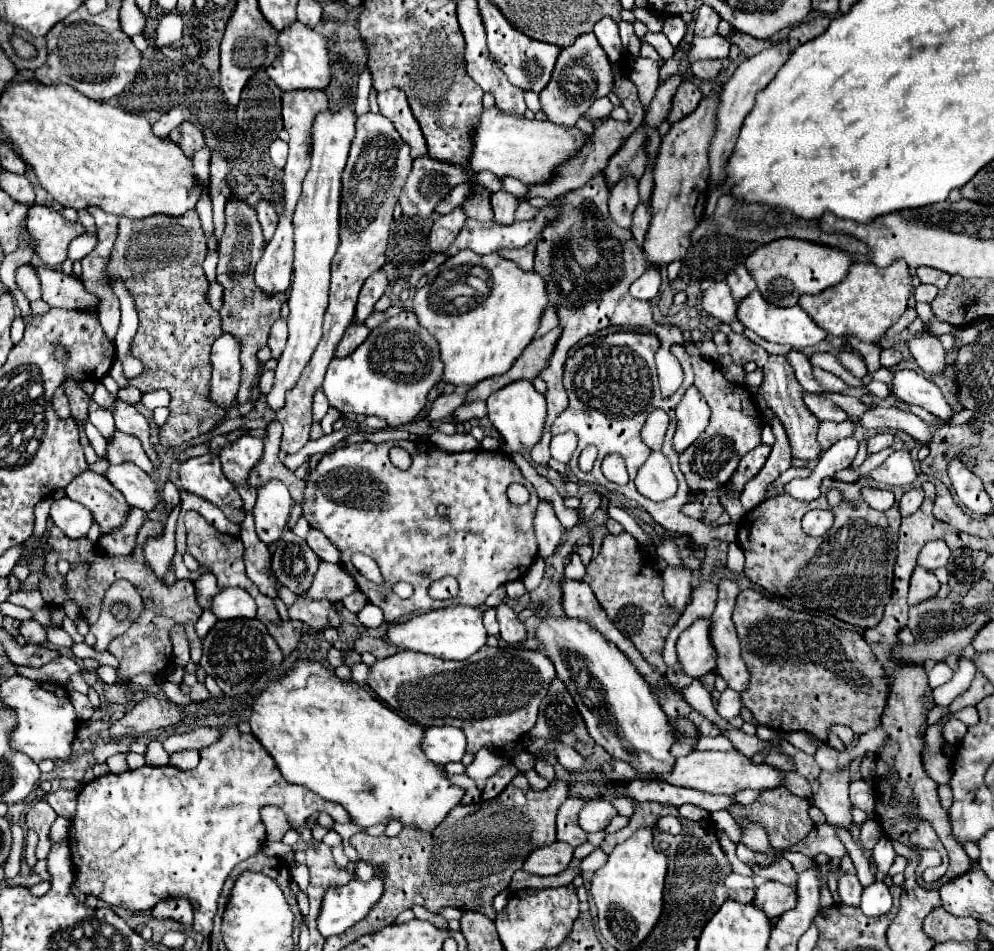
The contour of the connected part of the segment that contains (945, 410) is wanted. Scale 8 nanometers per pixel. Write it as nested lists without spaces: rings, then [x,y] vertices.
[[[902,368],[894,370],[892,394],[896,394],[906,404],[916,404],[916,406],[928,410],[936,418],[942,418],[942,420],[952,418],[952,408],[944,400],[940,388],[920,372],[902,370]]]

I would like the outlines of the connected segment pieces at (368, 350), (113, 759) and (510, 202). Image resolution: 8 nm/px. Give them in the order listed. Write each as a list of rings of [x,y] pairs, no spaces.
[[[400,312],[386,324],[374,328],[370,338],[366,338],[352,354],[334,358],[328,366],[322,390],[330,406],[342,414],[378,416],[394,428],[420,414],[426,404],[426,394],[440,382],[442,368],[432,334],[426,328],[420,328],[412,312]]]
[[[124,754],[110,756],[110,758],[106,760],[106,764],[110,766],[110,772],[112,772],[112,774],[122,774],[122,772],[128,770],[128,766],[126,766],[126,756],[124,756]]]
[[[504,190],[492,194],[490,198],[492,210],[494,210],[494,220],[500,224],[512,224],[514,222],[514,210],[518,206],[516,198]]]

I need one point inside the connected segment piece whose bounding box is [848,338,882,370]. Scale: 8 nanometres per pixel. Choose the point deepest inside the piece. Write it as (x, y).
(871, 351)

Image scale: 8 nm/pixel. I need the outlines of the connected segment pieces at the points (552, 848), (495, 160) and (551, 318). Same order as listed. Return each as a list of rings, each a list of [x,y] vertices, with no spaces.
[[[556,840],[554,844],[548,844],[544,848],[536,848],[524,862],[522,870],[530,874],[540,874],[540,876],[552,876],[560,874],[566,870],[568,862],[572,860],[574,848],[568,842]]]
[[[496,106],[482,108],[478,124],[472,128],[472,152],[468,156],[468,164],[474,172],[488,170],[496,176],[518,178],[524,184],[540,184],[552,176],[560,162],[576,156],[586,140],[588,138],[584,138],[576,128],[506,114]]]
[[[548,306],[548,308],[544,310],[544,314],[542,314],[542,320],[540,320],[540,326],[538,326],[536,334],[534,334],[534,340],[542,338],[544,334],[548,334],[550,330],[554,330],[556,326],[558,326],[558,316],[556,316],[556,310],[554,310],[552,306]]]

